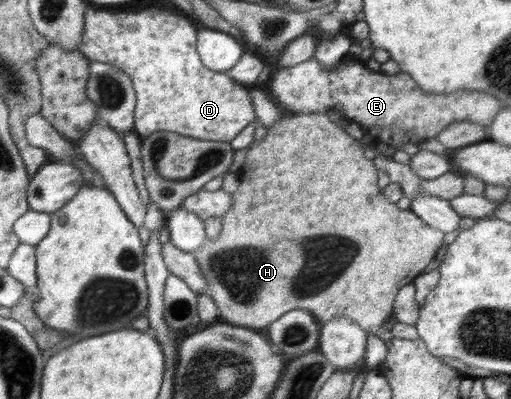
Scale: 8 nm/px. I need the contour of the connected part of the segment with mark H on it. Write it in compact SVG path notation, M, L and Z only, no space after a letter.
M323 113L296 114L285 116L267 129L267 134L261 141L254 140L245 155L245 161L239 167L239 187L230 194L230 209L222 217L221 234L212 241L206 239L201 248L194 254L201 273L207 283L206 294L215 300L218 307L219 320L233 324L235 327L247 327L253 331L274 323L288 311L306 309L316 316L319 321L329 322L334 318L346 318L357 323L365 332L373 332L379 339L390 343L393 339L391 331L382 327L394 315L393 301L403 285L414 283L423 269L433 261L436 252L443 244L445 233L426 225L412 210L403 211L395 203L385 199L378 185L378 175L373 161L365 158L364 146L354 141L334 118Z

